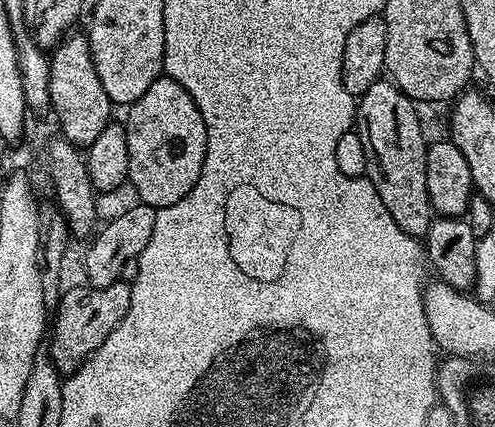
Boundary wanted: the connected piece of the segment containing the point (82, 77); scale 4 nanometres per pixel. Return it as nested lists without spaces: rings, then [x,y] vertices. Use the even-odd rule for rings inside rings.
[[[84,32],[76,33],[62,39],[49,57],[49,104],[52,116],[57,116],[60,136],[72,145],[87,147],[95,143],[103,127],[109,125],[115,106],[107,91],[103,91],[103,83],[99,83],[99,71],[95,71],[95,63],[91,59],[88,36]]]

